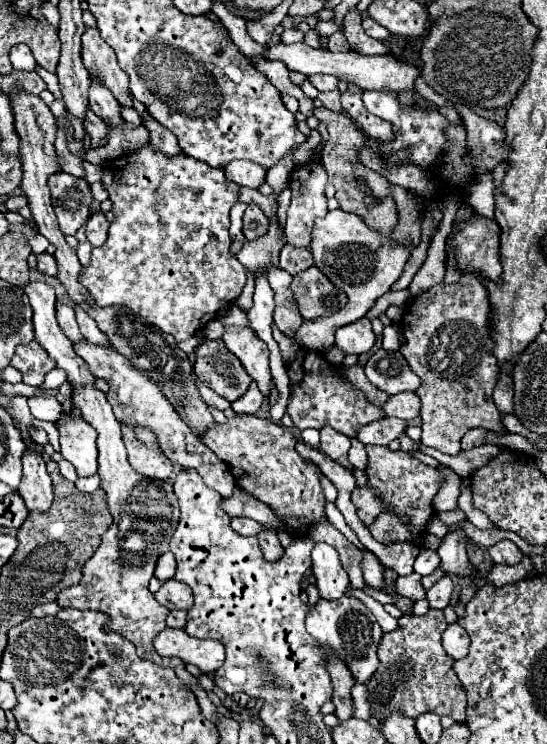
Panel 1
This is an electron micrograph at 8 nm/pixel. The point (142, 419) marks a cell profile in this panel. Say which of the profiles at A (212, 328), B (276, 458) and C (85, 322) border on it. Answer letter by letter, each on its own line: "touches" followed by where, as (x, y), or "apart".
A: apart
B: touches (213, 451)
C: touches (95, 343)

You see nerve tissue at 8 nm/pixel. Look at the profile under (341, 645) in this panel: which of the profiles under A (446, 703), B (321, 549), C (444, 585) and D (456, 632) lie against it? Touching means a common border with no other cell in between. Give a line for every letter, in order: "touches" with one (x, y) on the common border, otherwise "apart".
A: touches (377, 659)
B: touches (332, 599)
C: apart
D: apart

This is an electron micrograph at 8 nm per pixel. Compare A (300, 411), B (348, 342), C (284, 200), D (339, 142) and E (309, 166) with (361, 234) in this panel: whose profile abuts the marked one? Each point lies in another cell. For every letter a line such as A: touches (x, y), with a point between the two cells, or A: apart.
A: touches (312, 349)
B: touches (345, 325)
C: apart
D: touches (365, 222)
E: touches (312, 227)

